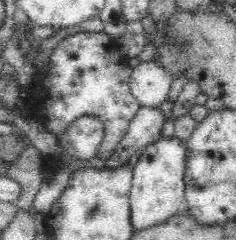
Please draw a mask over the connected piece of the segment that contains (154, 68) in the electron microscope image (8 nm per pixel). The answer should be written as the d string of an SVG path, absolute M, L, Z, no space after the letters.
M156 60L141 61L133 67L129 86L142 106L160 106L169 99L173 75Z

